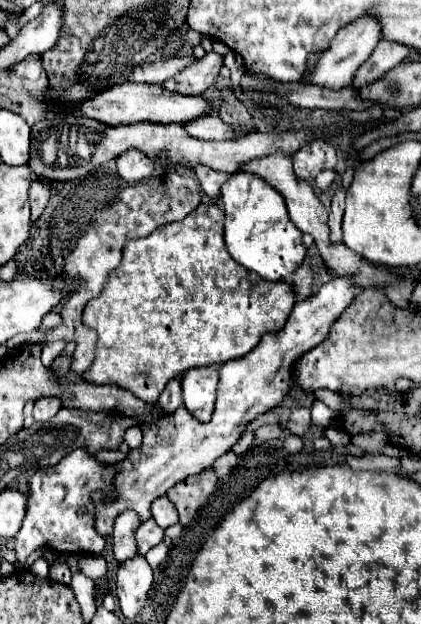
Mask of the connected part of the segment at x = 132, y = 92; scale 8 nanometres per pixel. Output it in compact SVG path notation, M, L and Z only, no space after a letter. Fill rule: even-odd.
M119 83L117 87L111 87L109 91L103 91L97 95L97 99L89 99L85 107L85 117L97 119L105 125L133 125L139 121L151 121L151 123L187 123L205 115L213 113L213 101L201 97L201 95L177 95L163 91L159 85L145 85L145 83Z

